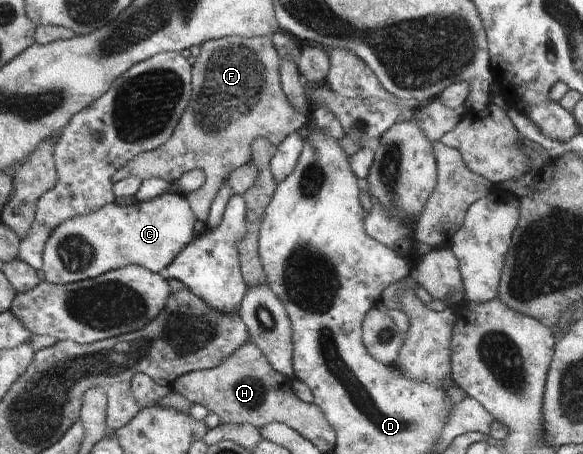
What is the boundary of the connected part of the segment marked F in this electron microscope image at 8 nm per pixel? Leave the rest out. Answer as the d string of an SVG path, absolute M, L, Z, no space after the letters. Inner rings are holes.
M227 36L217 41L207 41L200 45L199 57L192 65L192 95L189 105L182 113L172 136L159 147L143 152L132 159L125 167L117 170L111 178L112 183L136 176L141 181L156 177L169 183L191 170L203 170L206 182L201 189L185 195L197 222L205 226L209 208L217 195L218 189L224 185L232 170L246 164L250 159L250 145L257 138L268 139L278 146L287 136L295 133L305 125L310 118L297 113L287 101L287 96L280 80L280 63L282 62L270 36L246 38L243 36Z

